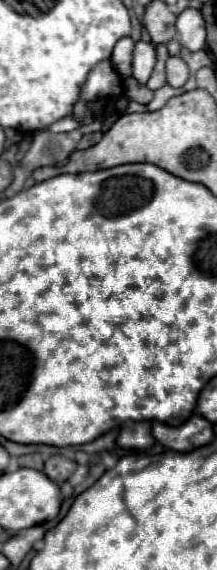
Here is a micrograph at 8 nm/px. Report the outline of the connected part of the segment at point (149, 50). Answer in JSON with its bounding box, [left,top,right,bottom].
[131,41,155,83]

